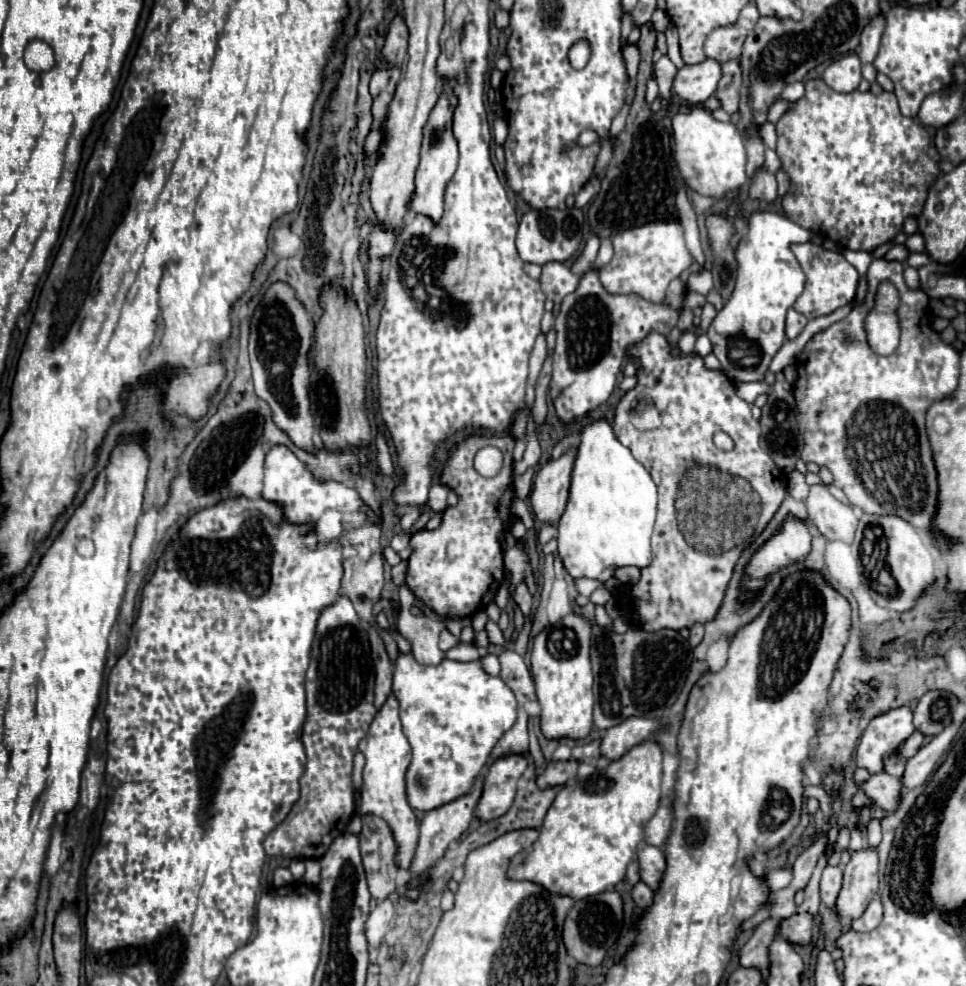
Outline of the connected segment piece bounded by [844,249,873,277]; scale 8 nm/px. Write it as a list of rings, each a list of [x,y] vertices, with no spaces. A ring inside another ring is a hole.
[[[849,249],[844,251],[844,257],[846,257],[850,264],[856,267],[860,277],[863,277],[866,274],[868,265],[873,259],[871,252],[853,251]]]

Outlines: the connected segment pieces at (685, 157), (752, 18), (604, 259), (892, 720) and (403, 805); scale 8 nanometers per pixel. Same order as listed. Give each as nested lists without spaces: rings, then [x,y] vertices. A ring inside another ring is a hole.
[[[702,105],[690,107],[688,113],[676,113],[672,117],[674,129],[674,143],[676,143],[676,163],[680,175],[694,191],[708,195],[712,199],[722,199],[728,191],[738,189],[746,183],[746,149],[744,137],[732,123],[722,123],[712,117],[712,111],[704,109]]]
[[[748,3],[742,9],[742,13],[740,13],[736,23],[720,27],[720,29],[716,29],[716,31],[712,31],[708,35],[708,41],[704,45],[706,57],[712,57],[712,59],[716,59],[720,63],[726,63],[726,61],[732,61],[732,59],[740,59],[744,39],[754,29],[758,17],[760,17],[760,13],[758,13],[756,5]]]
[[[602,239],[600,253],[598,253],[598,257],[596,257],[596,261],[592,263],[590,269],[602,269],[602,267],[612,259],[612,253],[614,253],[614,249],[612,249],[612,241],[610,241],[610,239]]]
[[[898,707],[880,717],[874,717],[858,743],[856,765],[866,767],[870,773],[884,771],[882,757],[888,751],[898,749],[898,745],[912,733],[914,725],[910,707]]]
[[[388,695],[386,703],[376,711],[366,737],[358,743],[358,749],[366,757],[366,765],[362,773],[362,787],[360,787],[360,813],[378,815],[386,819],[388,825],[392,825],[392,831],[396,833],[396,841],[400,845],[400,867],[408,869],[416,843],[418,843],[418,823],[416,823],[414,811],[410,809],[406,801],[404,773],[410,765],[410,745],[402,733],[398,709],[400,709],[398,699],[394,695]]]

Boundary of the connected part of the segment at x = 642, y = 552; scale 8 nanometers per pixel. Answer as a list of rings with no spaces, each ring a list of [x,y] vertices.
[[[596,421],[596,423],[592,423],[592,425],[586,425],[586,427],[582,429],[582,435],[580,435],[578,455],[576,455],[576,463],[574,463],[574,471],[572,471],[570,499],[568,499],[568,505],[566,505],[564,515],[562,515],[560,521],[558,521],[558,555],[562,557],[564,569],[572,575],[572,579],[582,579],[582,577],[586,577],[586,579],[598,579],[598,581],[604,581],[604,579],[610,577],[610,575],[604,577],[606,569],[610,569],[610,573],[614,573],[614,569],[618,569],[618,567],[628,567],[628,565],[634,565],[634,567],[638,567],[638,569],[648,567],[648,565],[652,563],[650,537],[652,537],[654,521],[656,521],[656,485],[654,485],[650,473],[644,469],[642,463],[638,463],[638,461],[632,457],[630,449],[624,447],[624,445],[616,439],[616,435],[614,435],[614,431],[612,431],[612,427],[610,427],[608,421]]]

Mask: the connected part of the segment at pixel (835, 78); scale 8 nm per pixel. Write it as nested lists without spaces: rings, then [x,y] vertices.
[[[850,53],[834,63],[830,63],[826,67],[826,71],[822,73],[822,79],[828,87],[832,87],[834,91],[838,93],[850,93],[854,89],[858,89],[858,83],[862,79],[862,73],[860,73],[860,59],[858,55]]]

